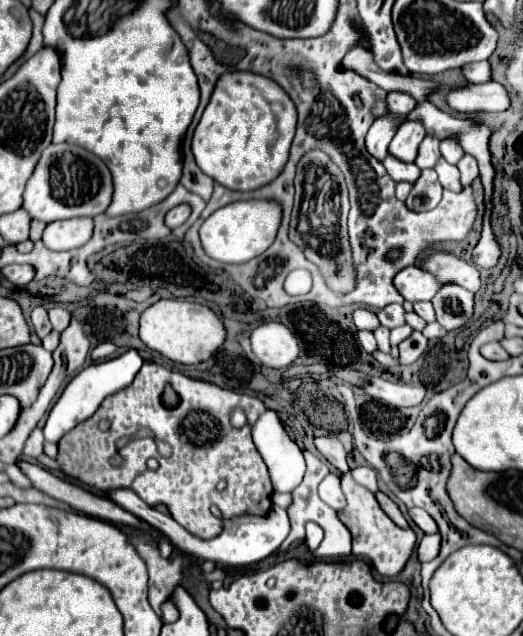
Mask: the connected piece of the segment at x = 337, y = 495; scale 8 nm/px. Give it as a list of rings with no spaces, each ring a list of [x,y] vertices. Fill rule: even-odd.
[[[329,473],[321,481],[321,485],[319,485],[319,497],[329,507],[333,507],[335,511],[339,511],[339,509],[345,507],[345,497],[343,497],[343,491],[341,491],[341,485],[339,485],[339,475],[337,473]]]

